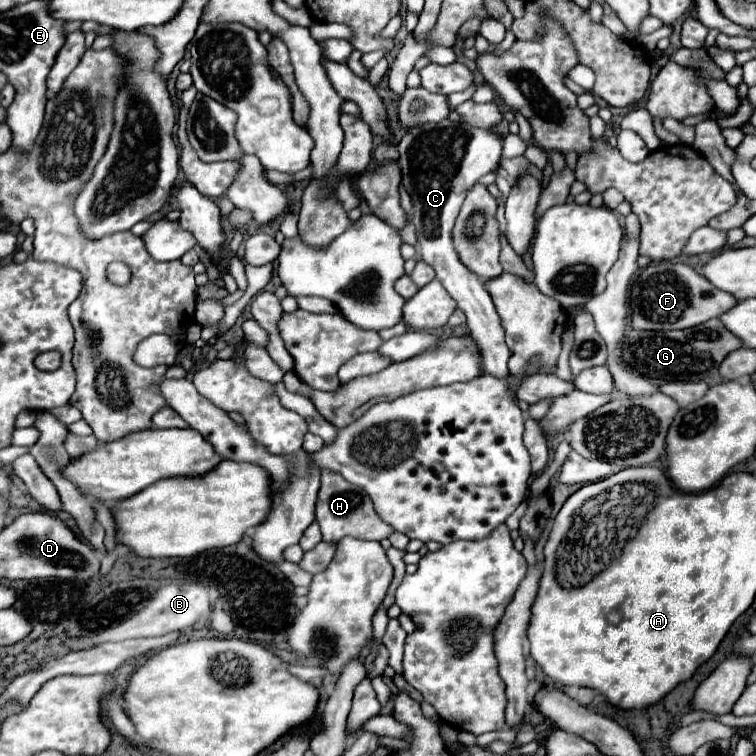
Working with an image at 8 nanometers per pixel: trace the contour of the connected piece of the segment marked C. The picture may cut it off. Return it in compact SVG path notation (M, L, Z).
M442 120L434 124L420 124L418 128L406 132L398 144L402 184L408 190L414 204L412 224L416 228L420 256L426 264L434 268L436 278L456 300L458 308L464 310L468 318L466 326L480 348L484 370L502 380L510 376L510 350L506 348L498 314L494 312L494 304L490 300L490 294L486 292L482 278L478 278L458 258L458 252L452 242L452 226L470 186L478 182L484 174L498 168L504 138L506 136L498 134L496 130L484 130L468 124Z

